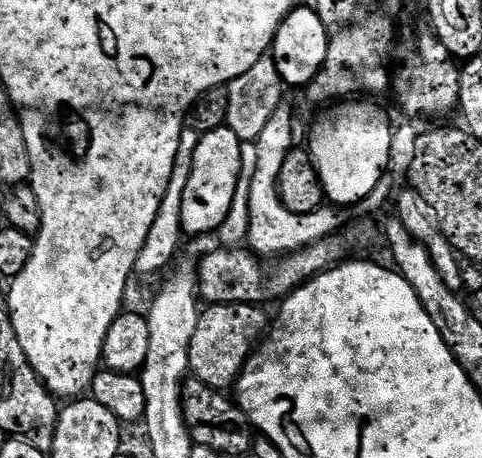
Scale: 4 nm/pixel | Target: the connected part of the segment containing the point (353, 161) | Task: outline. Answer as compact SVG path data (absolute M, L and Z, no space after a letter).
M340 101L329 106L328 111L306 135L306 150L312 156L314 165L318 169L318 177L322 181L324 198L329 204L345 209L351 205L358 205L366 199L378 185L378 181L389 170L388 158L392 155L392 123L388 115L379 107L376 101Z

